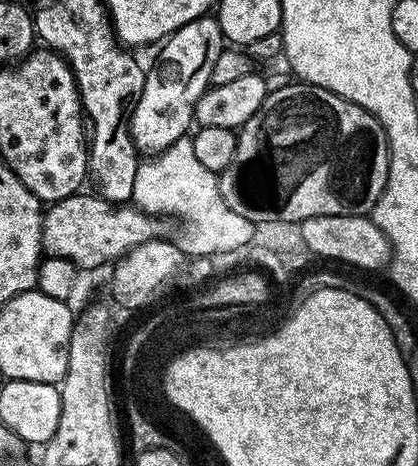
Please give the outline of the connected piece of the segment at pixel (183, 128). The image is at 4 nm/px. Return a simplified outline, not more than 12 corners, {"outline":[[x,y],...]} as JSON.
{"outline":[[217,18],[167,35],[130,118],[153,157],[183,138],[224,50]]}

